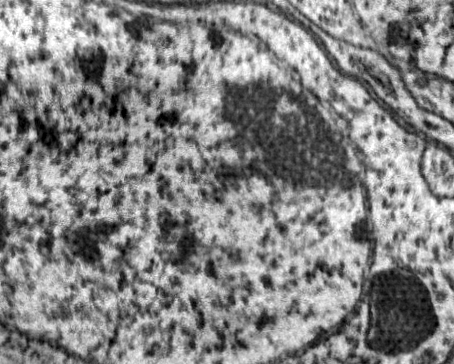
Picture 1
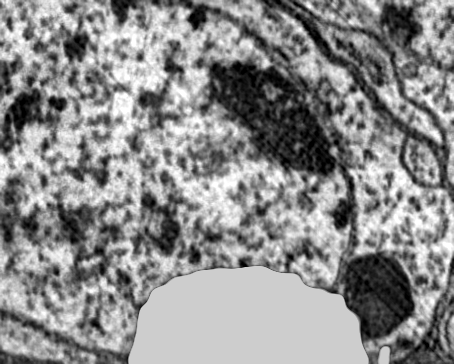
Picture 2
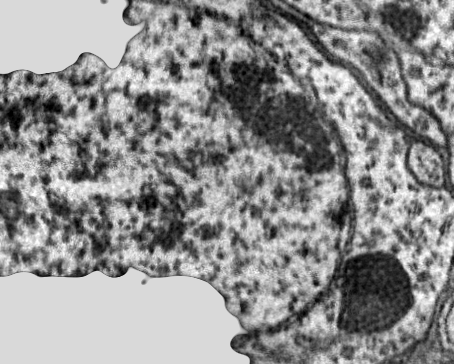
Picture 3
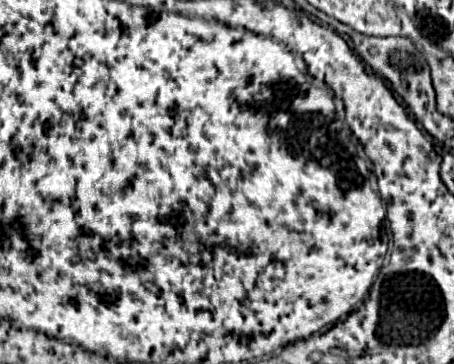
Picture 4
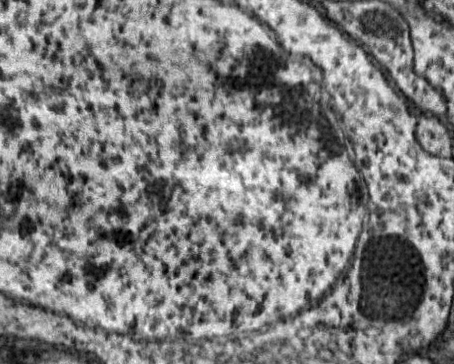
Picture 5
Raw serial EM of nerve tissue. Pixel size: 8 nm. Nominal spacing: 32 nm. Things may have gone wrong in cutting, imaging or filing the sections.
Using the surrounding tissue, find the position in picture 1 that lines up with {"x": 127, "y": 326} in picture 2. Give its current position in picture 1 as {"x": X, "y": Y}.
{"x": 144, "y": 344}

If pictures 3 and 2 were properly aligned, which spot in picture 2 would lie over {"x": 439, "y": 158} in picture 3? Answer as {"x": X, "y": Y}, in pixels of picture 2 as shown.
{"x": 435, "y": 155}

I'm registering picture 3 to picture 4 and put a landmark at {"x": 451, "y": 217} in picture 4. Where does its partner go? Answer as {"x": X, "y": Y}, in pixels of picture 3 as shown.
{"x": 416, "y": 201}

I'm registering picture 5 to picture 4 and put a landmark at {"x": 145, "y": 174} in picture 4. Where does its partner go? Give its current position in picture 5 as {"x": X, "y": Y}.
{"x": 133, "y": 147}

